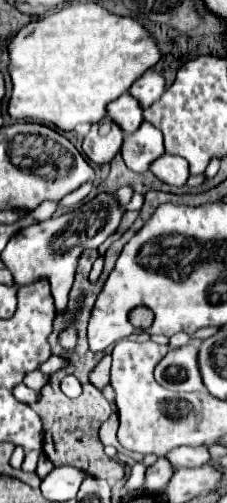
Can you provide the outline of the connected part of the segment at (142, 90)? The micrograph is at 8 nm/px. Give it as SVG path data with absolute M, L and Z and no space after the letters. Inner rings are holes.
M147 70L133 86L129 88L129 94L141 104L141 108L149 108L161 94L165 92L165 78L157 72Z

